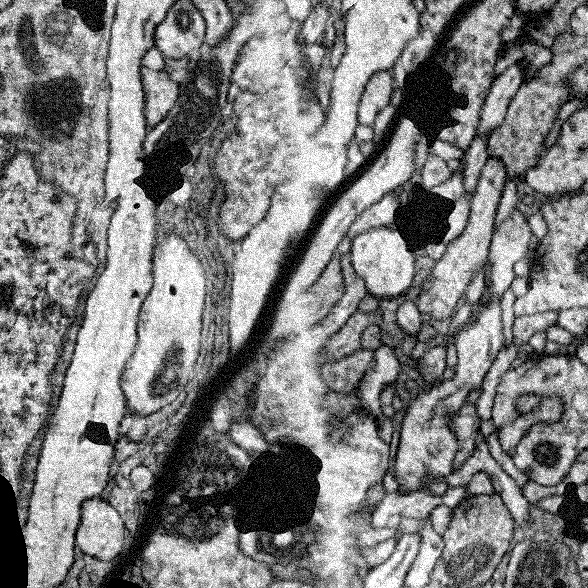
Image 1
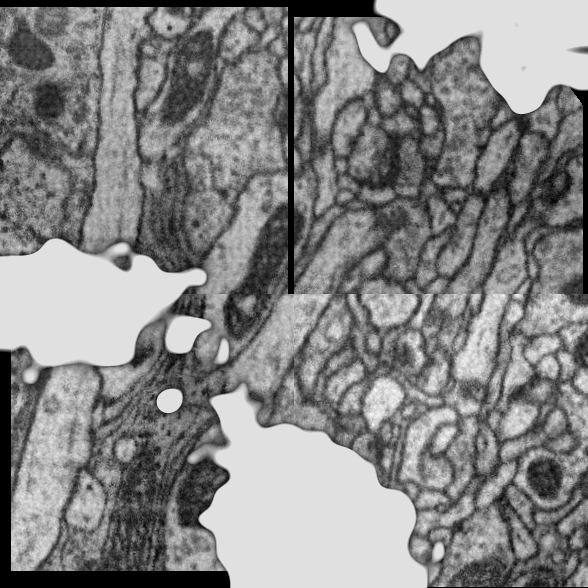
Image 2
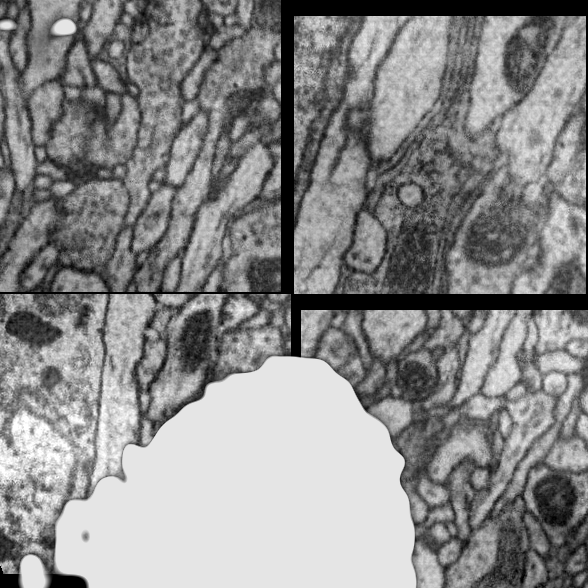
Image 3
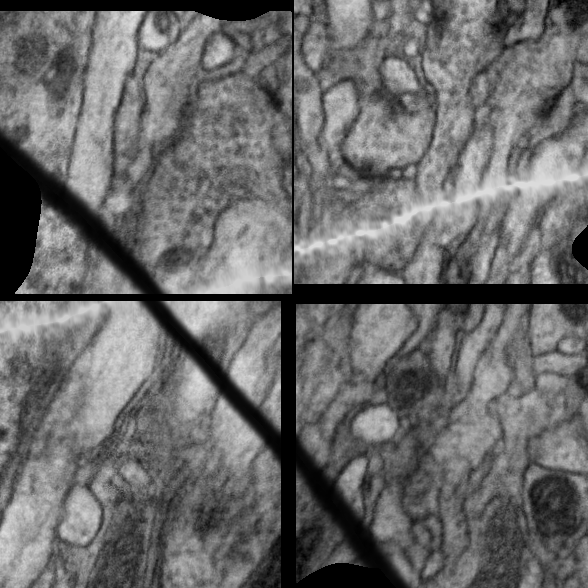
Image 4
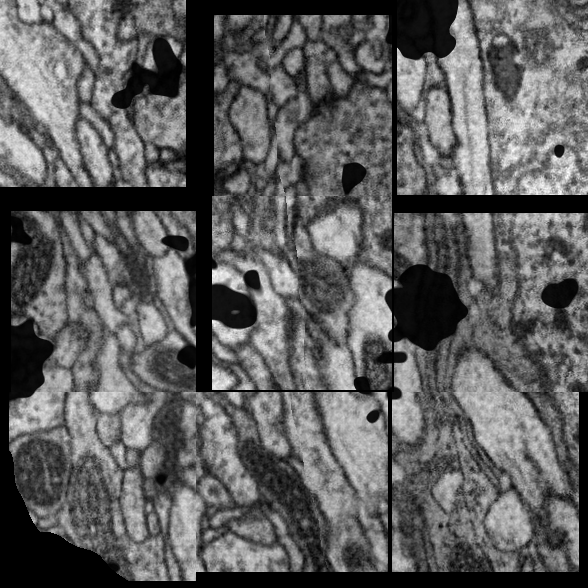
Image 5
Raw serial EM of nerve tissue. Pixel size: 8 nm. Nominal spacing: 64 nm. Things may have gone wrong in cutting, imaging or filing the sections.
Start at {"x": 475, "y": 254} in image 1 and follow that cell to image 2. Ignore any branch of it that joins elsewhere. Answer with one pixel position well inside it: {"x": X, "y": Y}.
{"x": 453, "y": 299}

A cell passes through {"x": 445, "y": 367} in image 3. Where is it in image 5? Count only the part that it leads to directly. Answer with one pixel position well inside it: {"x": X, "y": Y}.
{"x": 152, "y": 326}

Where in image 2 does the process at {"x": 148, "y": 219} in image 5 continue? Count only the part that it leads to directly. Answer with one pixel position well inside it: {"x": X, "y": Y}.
{"x": 456, "y": 253}

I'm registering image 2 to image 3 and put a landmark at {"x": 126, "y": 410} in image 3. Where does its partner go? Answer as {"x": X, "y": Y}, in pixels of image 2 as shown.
{"x": 124, "y": 137}

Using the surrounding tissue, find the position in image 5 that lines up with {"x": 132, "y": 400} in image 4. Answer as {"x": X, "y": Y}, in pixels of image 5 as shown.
{"x": 456, "y": 406}

